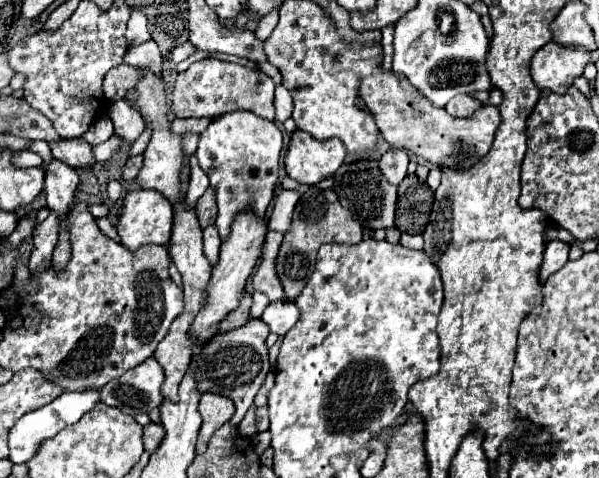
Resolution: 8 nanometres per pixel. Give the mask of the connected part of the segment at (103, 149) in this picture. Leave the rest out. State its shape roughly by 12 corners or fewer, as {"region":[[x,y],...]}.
{"region":[[112,135],[106,143],[92,149],[94,163],[108,161],[120,147],[120,137]]}

